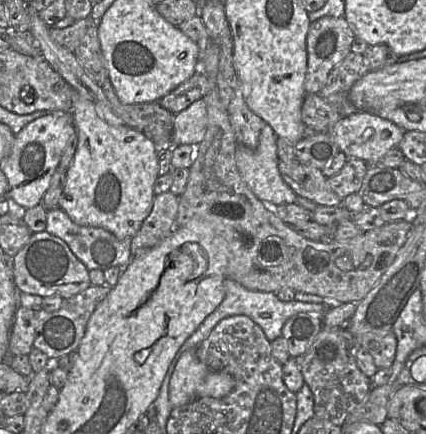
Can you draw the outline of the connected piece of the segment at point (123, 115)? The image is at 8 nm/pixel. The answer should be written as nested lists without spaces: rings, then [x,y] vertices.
[[[110,80],[102,83],[102,89],[113,111],[126,126],[145,134],[157,149],[172,149],[172,133],[175,114],[164,109],[159,102],[124,104],[120,101]]]

